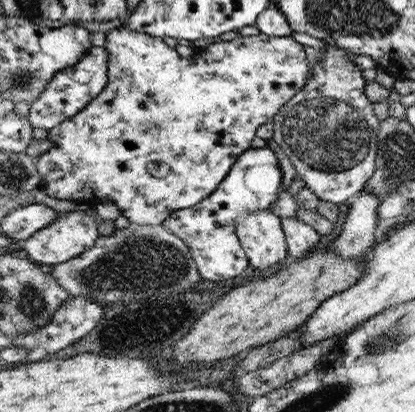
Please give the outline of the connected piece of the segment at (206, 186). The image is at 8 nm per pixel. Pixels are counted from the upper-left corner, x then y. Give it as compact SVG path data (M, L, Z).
M116 27L105 34L104 47L108 50L109 87L105 86L105 91L101 91L97 99L92 99L84 107L85 111L81 111L81 115L74 115L72 118L66 119L49 132L49 139L53 143L53 147L40 156L38 168L44 179L43 189L49 197L58 200L86 201L87 203L114 202L130 223L159 225L173 212L192 207L208 198L219 187L219 183L225 179L237 157L251 148L251 140L255 137L257 128L261 127L263 123L273 121L285 103L304 89L304 85L308 82L309 69L311 69L311 63L307 61L303 45L292 35L285 37L263 33L253 36L240 35L233 40L213 42L206 48L195 50L194 54L186 58L177 55L175 49L167 47L156 36L131 31L128 27Z

